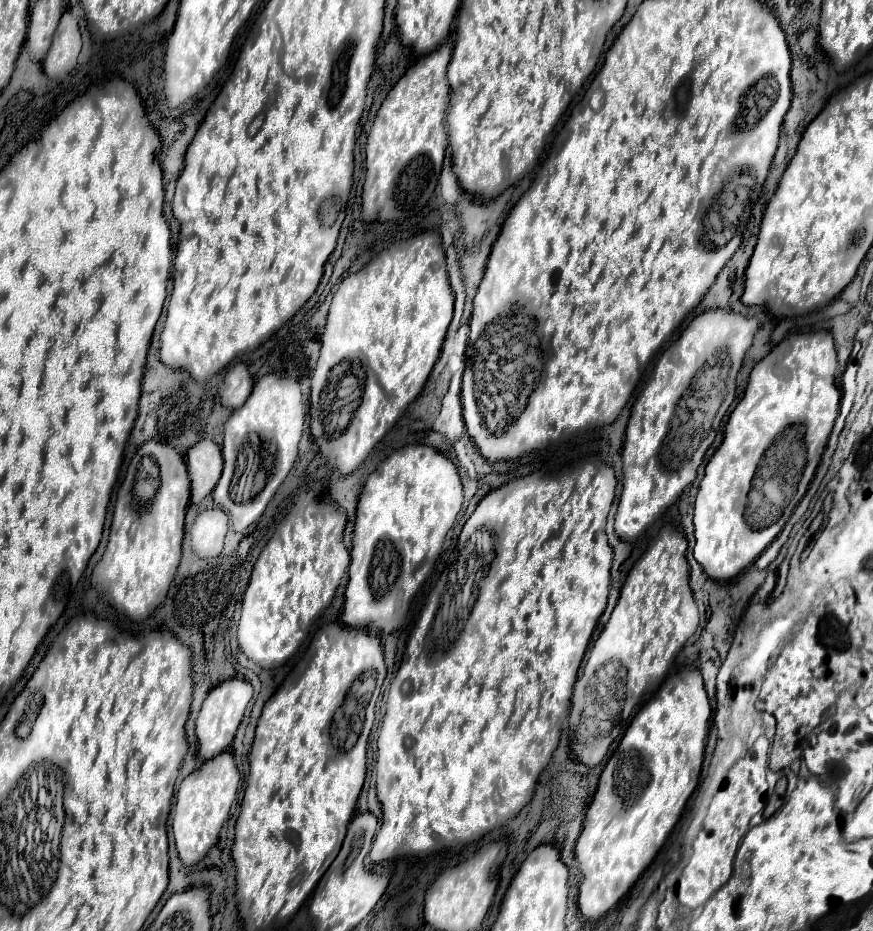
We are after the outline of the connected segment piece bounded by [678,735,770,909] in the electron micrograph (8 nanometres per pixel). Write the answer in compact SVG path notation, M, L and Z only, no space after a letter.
M762 735L750 747L750 751L728 771L724 787L714 795L704 827L700 829L694 841L694 855L678 881L678 899L682 905L690 909L704 905L730 879L738 843L748 833L750 819L764 809L764 795L768 791L766 783L768 753L770 753L770 739Z

